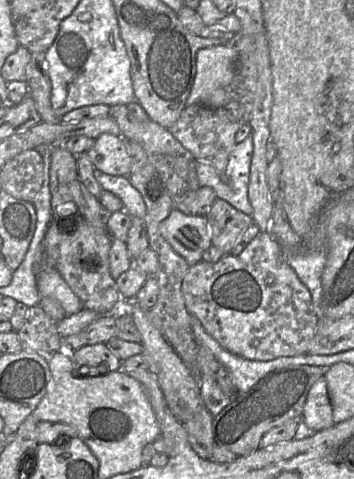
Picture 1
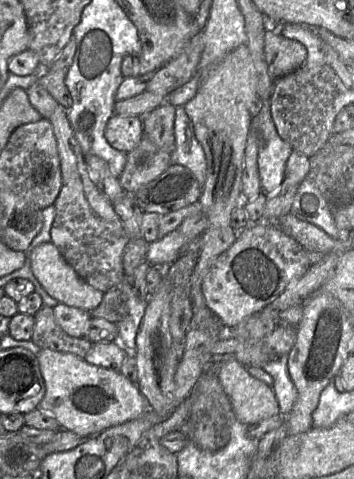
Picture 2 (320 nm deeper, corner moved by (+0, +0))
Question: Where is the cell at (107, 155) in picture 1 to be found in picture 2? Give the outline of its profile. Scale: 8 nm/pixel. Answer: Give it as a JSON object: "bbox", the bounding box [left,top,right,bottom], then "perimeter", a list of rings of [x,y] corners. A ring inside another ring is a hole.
{"bbox":[105,114,143,153],"perimeter":[[[113,114],[107,122],[105,138],[116,150],[129,153],[143,137],[143,118]]]}

